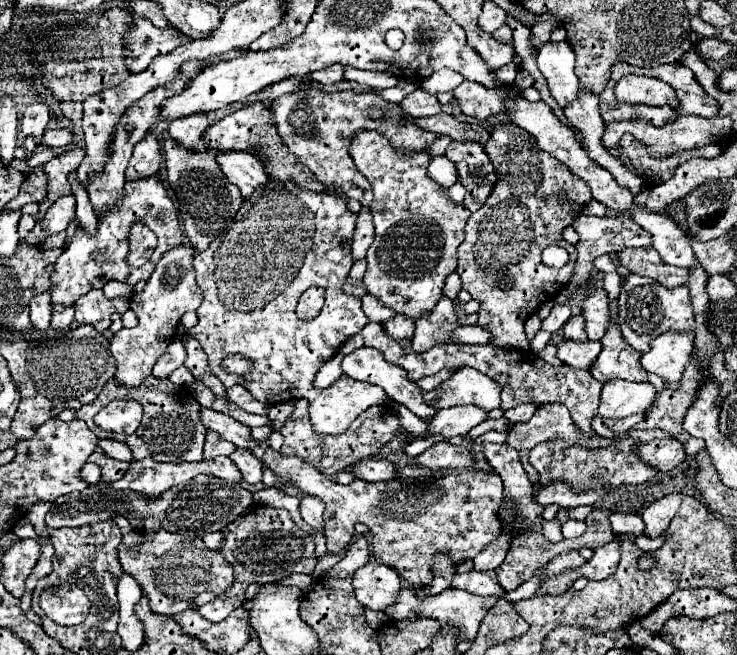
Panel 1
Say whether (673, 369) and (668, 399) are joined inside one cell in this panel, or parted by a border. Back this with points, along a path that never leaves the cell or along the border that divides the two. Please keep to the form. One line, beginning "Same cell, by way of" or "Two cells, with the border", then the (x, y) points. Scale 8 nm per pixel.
Two cells, with the border (665, 383), (672, 389), (679, 389), (683, 372), (685, 372), (685, 368), (689, 365), (691, 358)

